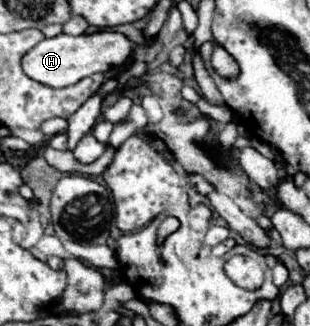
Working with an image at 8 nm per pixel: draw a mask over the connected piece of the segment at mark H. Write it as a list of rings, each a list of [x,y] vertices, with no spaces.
[[[101,31],[79,37],[61,33],[57,37],[43,39],[33,49],[29,49],[21,59],[21,69],[29,79],[39,81],[47,87],[69,87],[93,73],[105,73],[111,67],[121,67],[129,55],[131,55],[131,41],[121,33]]]

